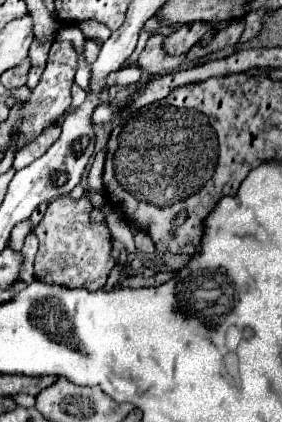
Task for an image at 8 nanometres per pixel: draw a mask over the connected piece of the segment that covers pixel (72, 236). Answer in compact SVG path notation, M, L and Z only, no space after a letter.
M62 196L48 204L42 220L32 226L32 234L36 234L40 240L40 248L34 260L36 280L46 284L60 284L66 288L84 288L92 292L104 286L116 260L110 256L112 244L108 226L92 224L90 210L92 202L86 196L80 200Z

